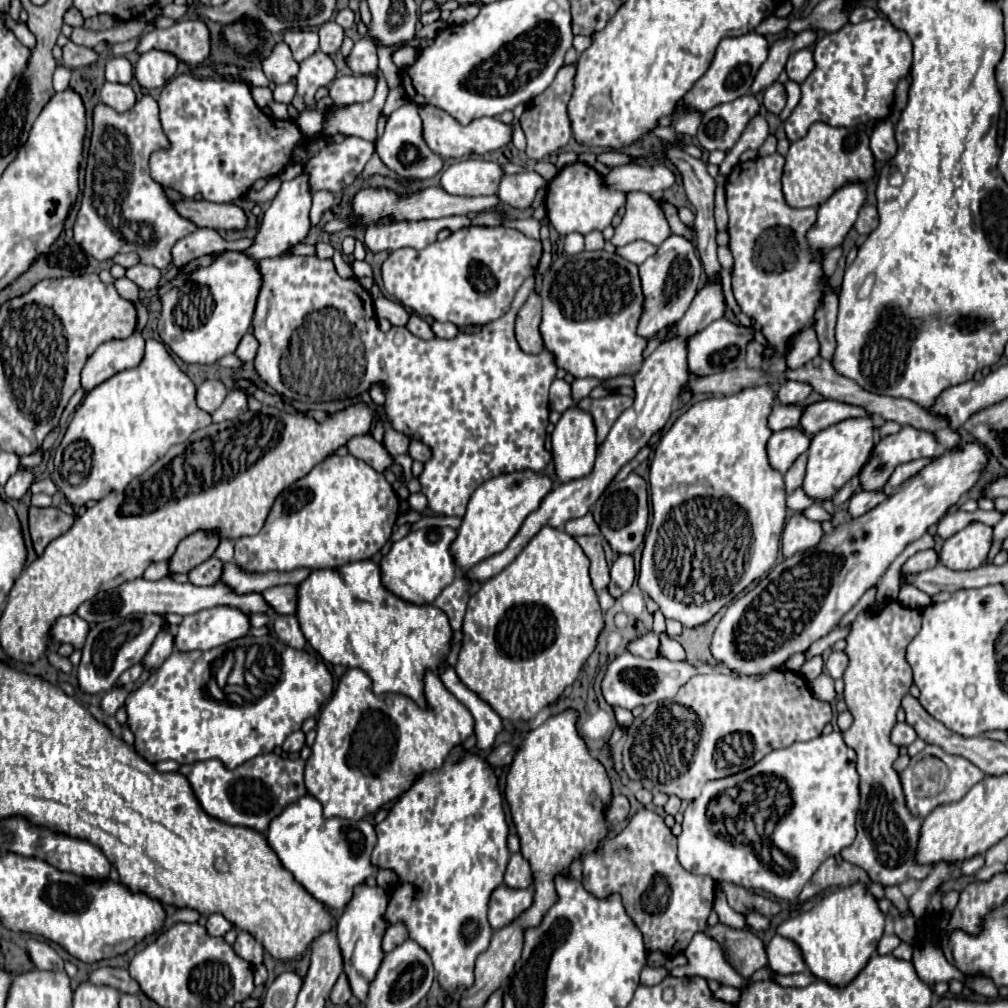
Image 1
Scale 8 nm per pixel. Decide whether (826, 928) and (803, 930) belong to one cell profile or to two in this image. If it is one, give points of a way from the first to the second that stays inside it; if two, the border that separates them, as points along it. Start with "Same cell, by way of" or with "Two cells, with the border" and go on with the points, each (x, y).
Same cell, by way of (813, 921)

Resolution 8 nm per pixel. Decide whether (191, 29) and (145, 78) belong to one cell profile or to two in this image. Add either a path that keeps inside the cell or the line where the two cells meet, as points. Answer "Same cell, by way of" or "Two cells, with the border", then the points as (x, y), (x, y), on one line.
Two cells, with the border (141, 55), (144, 52), (149, 52), (151, 49), (167, 50), (168, 52), (172, 52), (172, 54), (175, 54), (176, 58), (178, 58), (179, 61)

